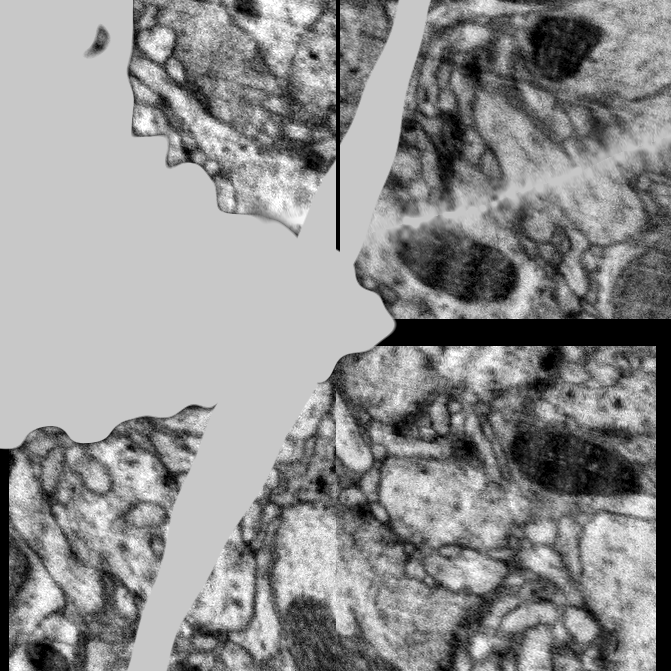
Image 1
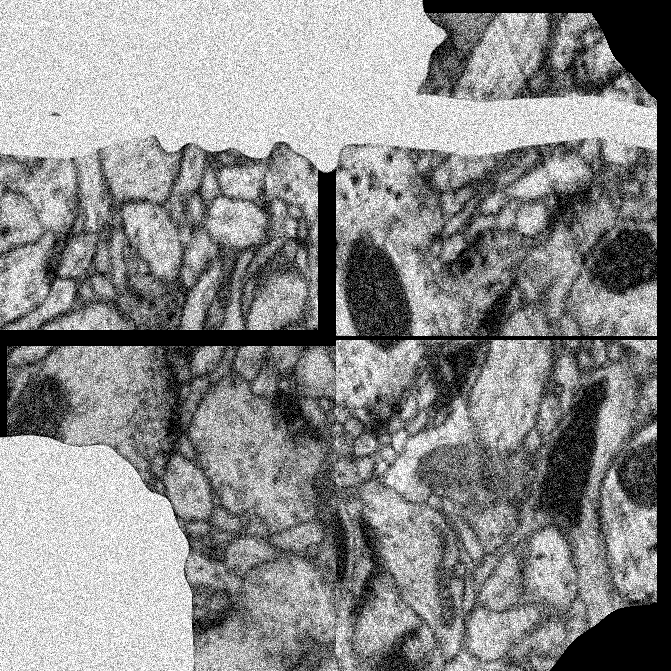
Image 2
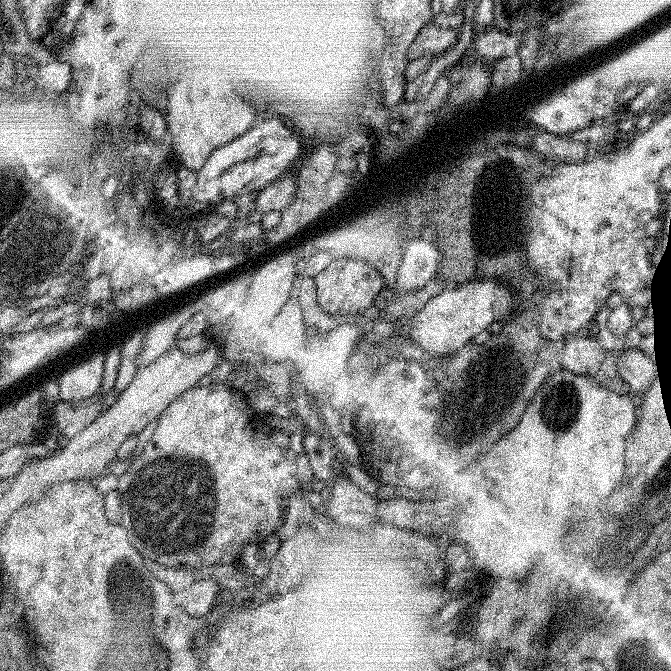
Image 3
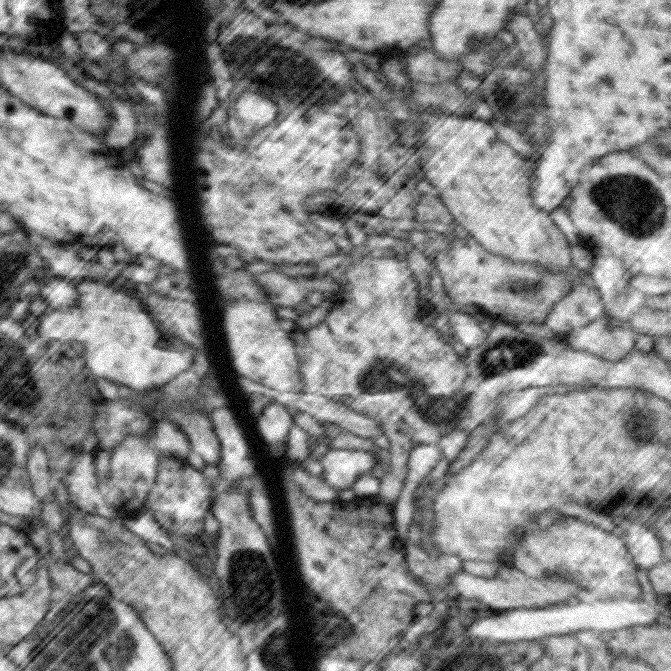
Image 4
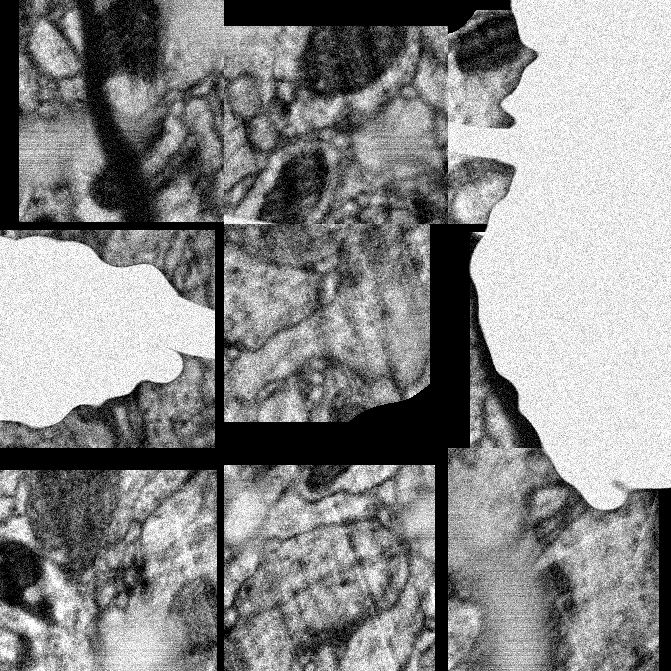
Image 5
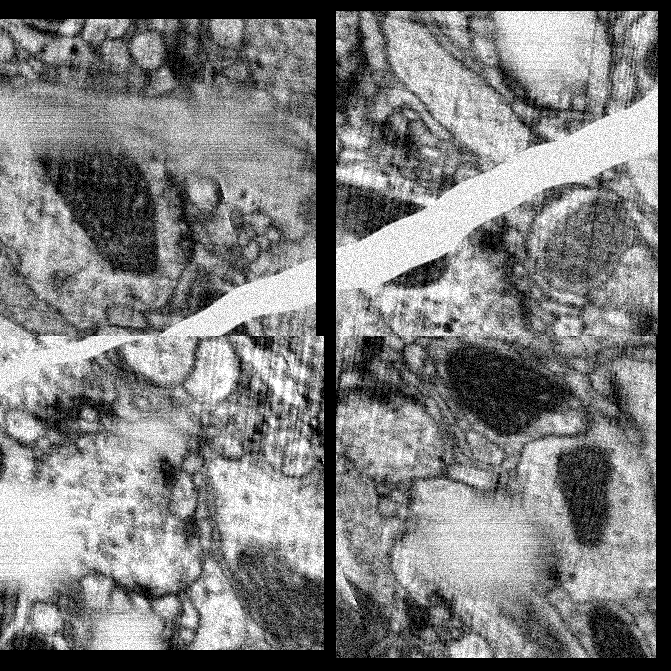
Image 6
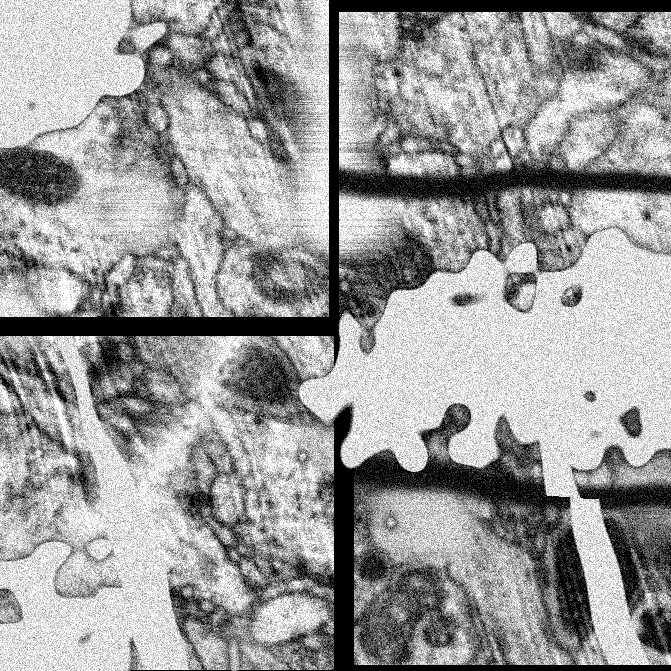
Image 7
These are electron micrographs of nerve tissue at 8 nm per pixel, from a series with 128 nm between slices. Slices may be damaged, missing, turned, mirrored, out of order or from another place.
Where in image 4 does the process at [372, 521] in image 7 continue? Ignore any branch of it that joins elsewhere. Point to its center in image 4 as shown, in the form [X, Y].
[63, 575]

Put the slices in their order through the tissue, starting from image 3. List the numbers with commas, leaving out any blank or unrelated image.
3, 4, 7, 2, 1, 6, 5

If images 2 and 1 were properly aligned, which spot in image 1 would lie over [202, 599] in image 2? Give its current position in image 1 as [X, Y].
[582, 634]

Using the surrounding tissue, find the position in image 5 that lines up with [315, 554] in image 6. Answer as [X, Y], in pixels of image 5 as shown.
[580, 648]

